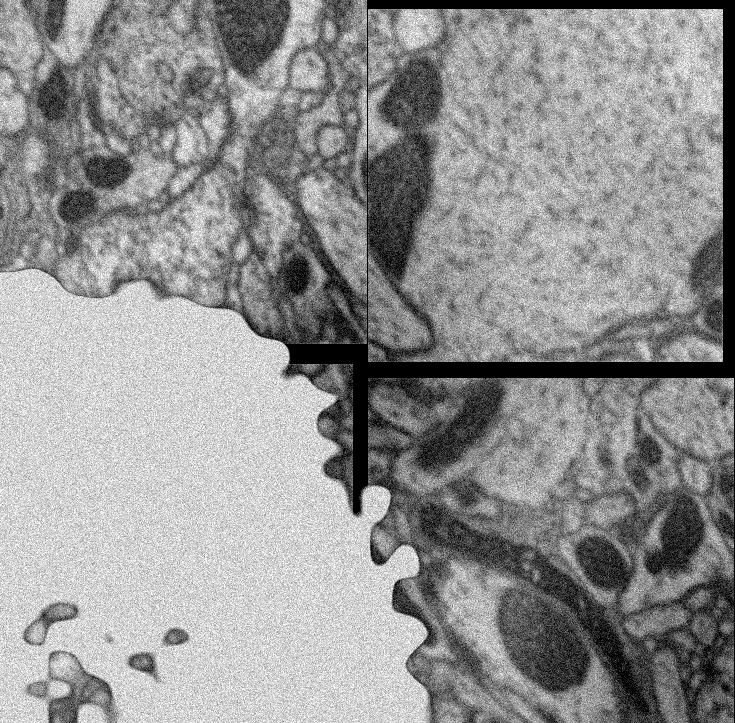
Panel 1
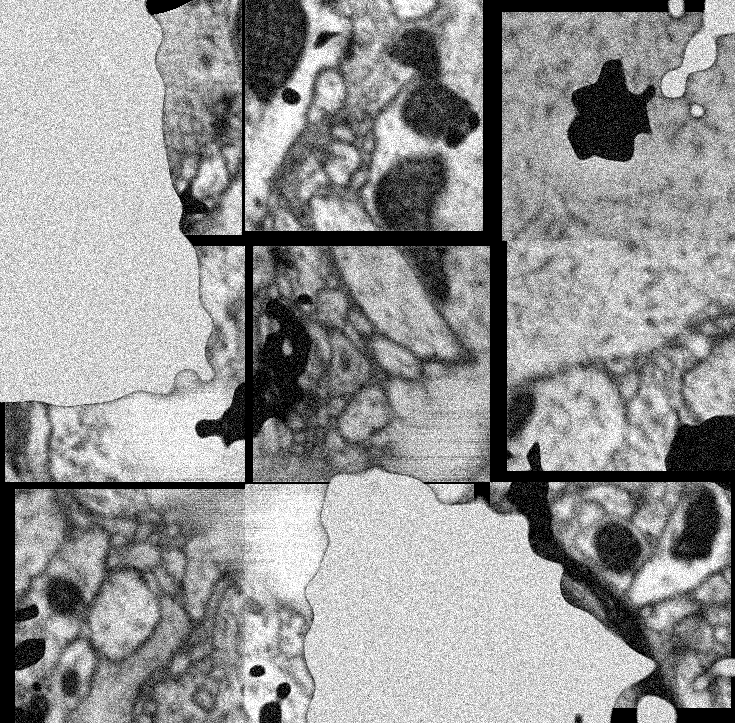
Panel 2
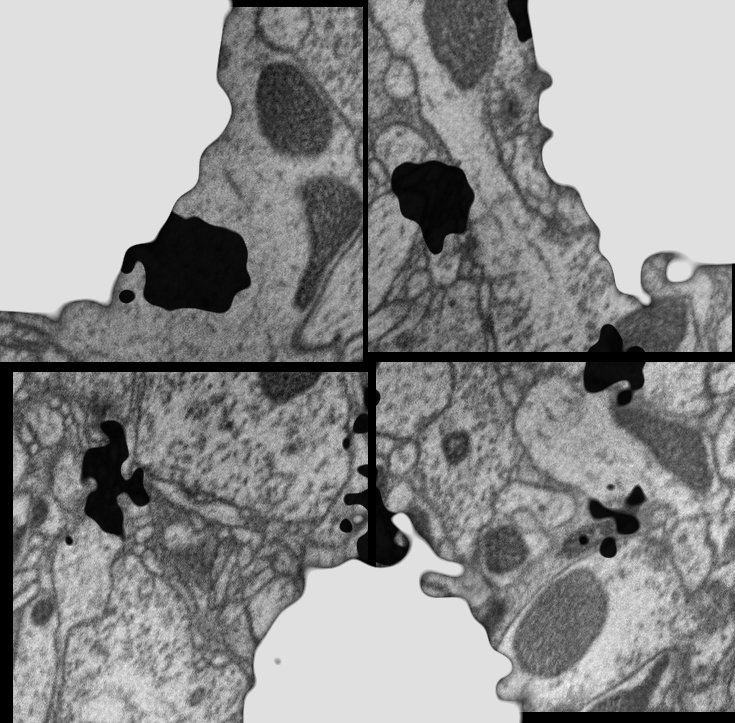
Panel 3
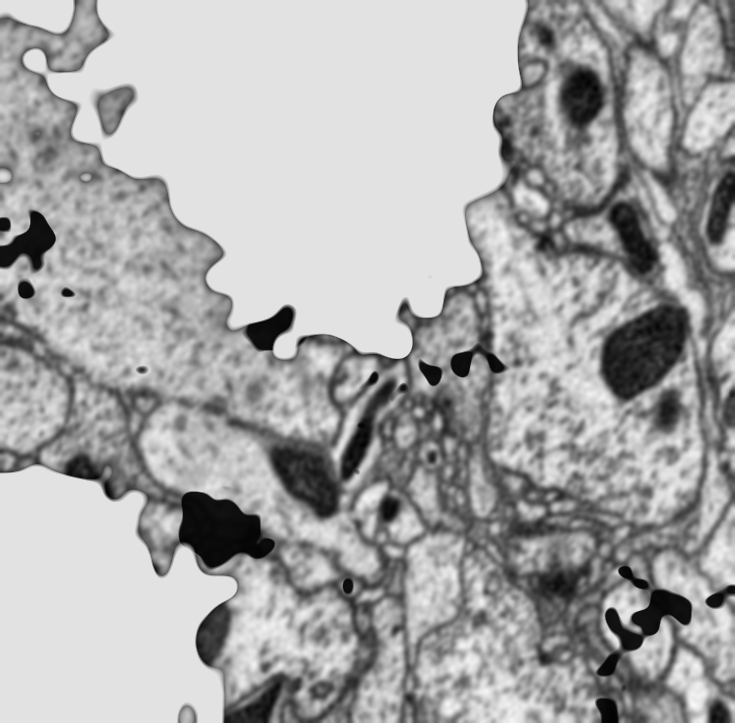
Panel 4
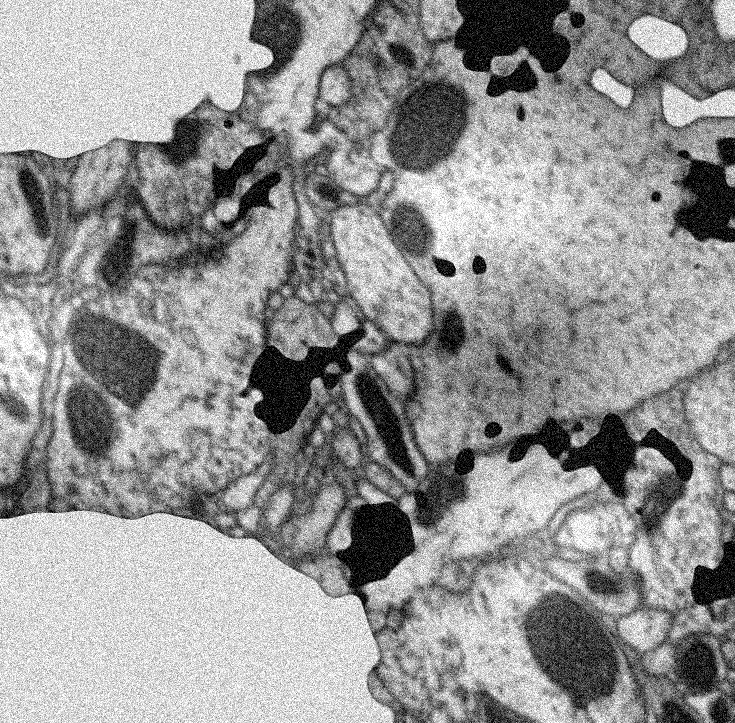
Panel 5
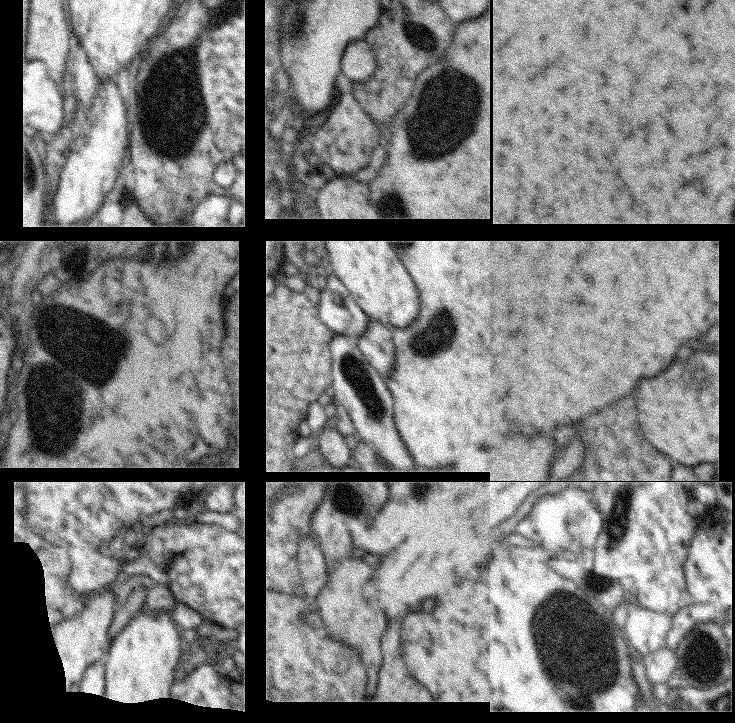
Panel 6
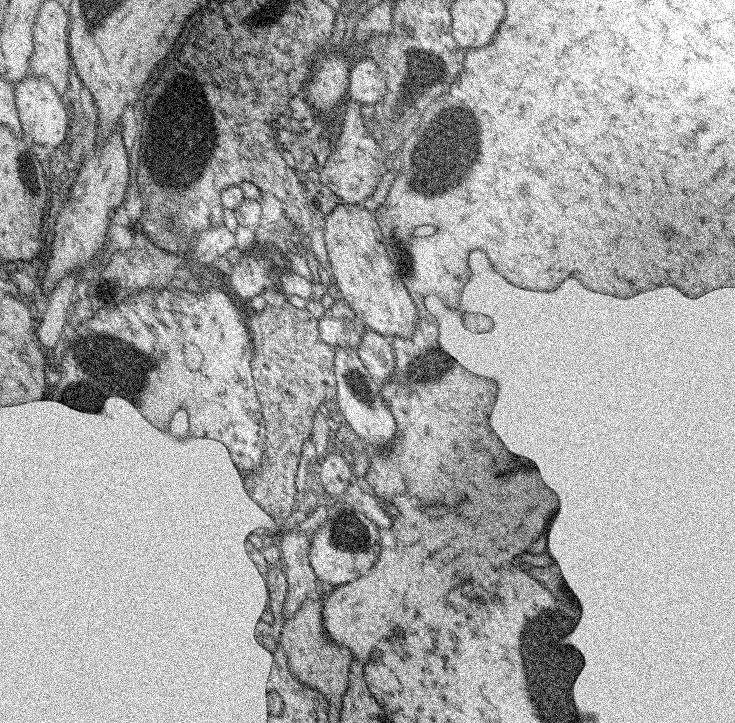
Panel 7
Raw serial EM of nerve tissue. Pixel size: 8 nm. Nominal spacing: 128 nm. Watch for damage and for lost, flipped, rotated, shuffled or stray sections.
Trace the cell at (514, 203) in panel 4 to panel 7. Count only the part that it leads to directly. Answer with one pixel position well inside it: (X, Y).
(217, 241)

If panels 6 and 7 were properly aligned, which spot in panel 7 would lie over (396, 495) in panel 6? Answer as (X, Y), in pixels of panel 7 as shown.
(396, 519)

